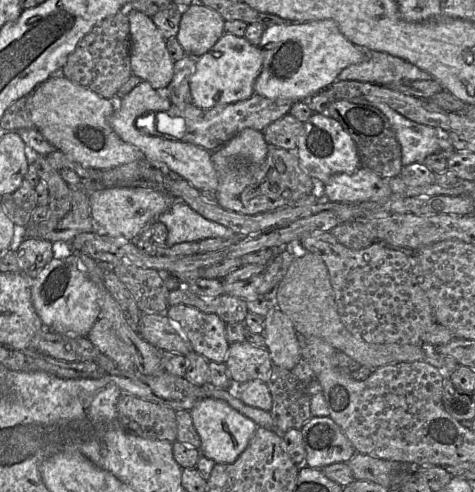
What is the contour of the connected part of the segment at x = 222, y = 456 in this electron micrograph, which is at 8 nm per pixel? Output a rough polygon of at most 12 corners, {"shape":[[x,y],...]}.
{"shape":[[227,402],[190,411],[201,456],[234,462],[258,425]]}

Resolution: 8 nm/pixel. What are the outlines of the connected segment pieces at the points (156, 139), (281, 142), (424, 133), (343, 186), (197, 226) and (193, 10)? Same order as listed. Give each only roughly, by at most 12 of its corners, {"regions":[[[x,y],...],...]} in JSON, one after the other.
{"regions":[[[141,81],[109,123],[143,158],[216,191],[211,152],[164,136],[148,117],[172,106]],[[289,113],[262,132],[268,145],[295,150],[303,122]],[[382,101],[401,145],[403,166],[436,153],[439,130],[417,123]],[[360,167],[325,183],[326,199],[386,201],[387,179]],[[179,199],[157,216],[168,246],[235,236]],[[200,2],[184,8],[176,39],[192,57],[207,53],[225,20]]]}

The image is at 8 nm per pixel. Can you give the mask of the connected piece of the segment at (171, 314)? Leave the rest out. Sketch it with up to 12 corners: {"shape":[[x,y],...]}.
{"shape":[[181,304],[165,314],[193,352],[225,363],[230,343],[218,315]]}

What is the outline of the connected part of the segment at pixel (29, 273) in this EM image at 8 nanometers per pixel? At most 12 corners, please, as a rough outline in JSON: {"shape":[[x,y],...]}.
{"shape":[[25,238],[16,253],[33,280],[54,258],[52,242]]}

